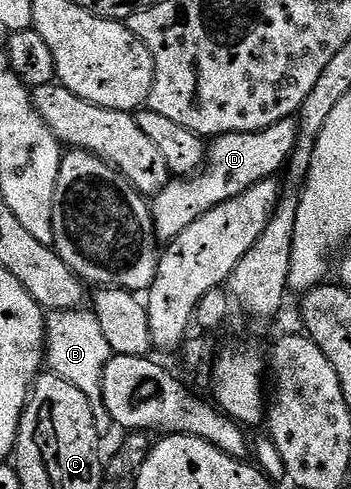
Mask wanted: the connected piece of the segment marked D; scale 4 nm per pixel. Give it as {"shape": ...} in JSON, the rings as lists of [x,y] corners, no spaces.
{"shape":[[[285,118],[255,134],[220,134],[208,146],[208,165],[193,176],[178,176],[162,191],[153,195],[152,213],[154,233],[159,239],[180,236],[188,224],[204,212],[240,196],[248,188],[266,178],[275,177],[278,169],[290,161],[290,154],[298,139],[298,124],[294,118]]]}

